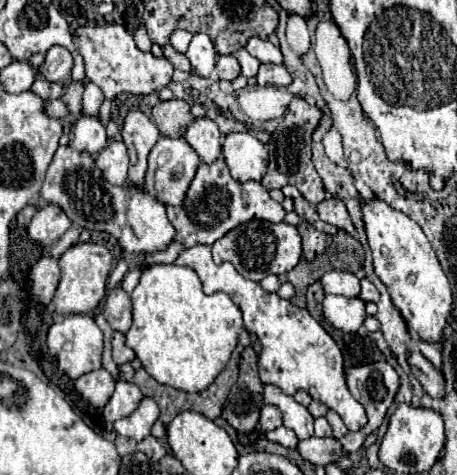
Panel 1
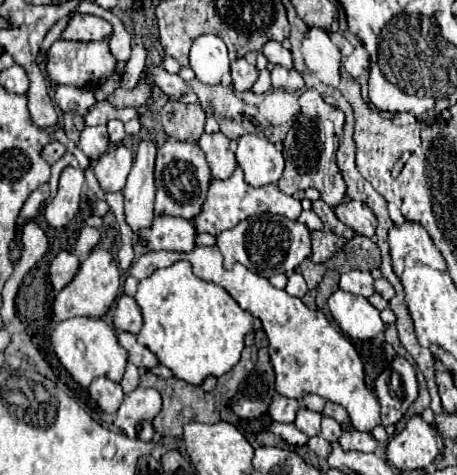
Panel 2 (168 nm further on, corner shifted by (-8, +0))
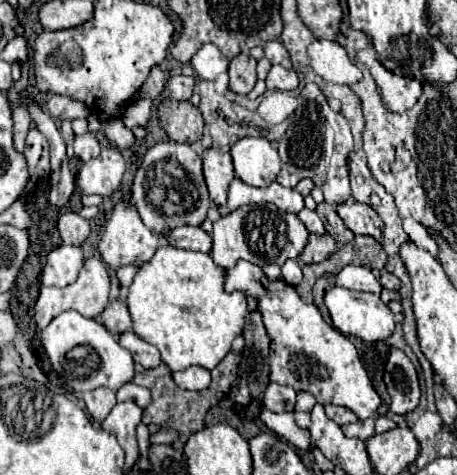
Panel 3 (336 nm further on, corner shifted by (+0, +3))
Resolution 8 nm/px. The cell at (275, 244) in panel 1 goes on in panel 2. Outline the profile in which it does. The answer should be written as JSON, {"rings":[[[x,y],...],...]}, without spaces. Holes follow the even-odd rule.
{"rings":[[[282,215],[248,217],[236,227],[222,231],[216,245],[224,255],[224,267],[232,269],[234,263],[242,263],[246,269],[266,279],[272,277],[272,273],[292,273],[304,259],[310,257],[310,233],[306,225],[284,219]]]}

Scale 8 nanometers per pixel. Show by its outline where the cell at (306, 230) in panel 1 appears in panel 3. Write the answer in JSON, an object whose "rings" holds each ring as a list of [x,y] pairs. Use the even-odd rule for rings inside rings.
{"rings":[[[310,234],[308,244],[306,244],[304,252],[300,254],[300,262],[306,262],[306,264],[322,262],[328,256],[332,256],[334,252],[336,252],[336,240],[330,234],[322,234],[322,236]]]}

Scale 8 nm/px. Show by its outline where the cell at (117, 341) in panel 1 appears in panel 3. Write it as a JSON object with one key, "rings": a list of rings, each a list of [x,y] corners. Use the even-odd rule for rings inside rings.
{"rings":[[[128,330],[128,332],[124,332],[124,334],[120,336],[120,344],[122,344],[124,348],[128,348],[128,350],[132,352],[134,360],[136,360],[138,364],[142,364],[144,368],[156,368],[156,366],[162,362],[158,348],[152,346],[152,344],[148,344],[148,342],[144,342],[144,340],[142,340],[140,336],[136,336],[132,330]]]}

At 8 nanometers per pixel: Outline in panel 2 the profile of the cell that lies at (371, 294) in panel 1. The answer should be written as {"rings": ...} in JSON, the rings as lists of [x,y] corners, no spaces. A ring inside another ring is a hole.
{"rings":[[[380,277],[380,279],[374,281],[374,289],[376,289],[376,293],[380,293],[386,301],[390,301],[390,299],[394,297],[394,289],[392,289],[392,285],[390,285],[384,277]]]}

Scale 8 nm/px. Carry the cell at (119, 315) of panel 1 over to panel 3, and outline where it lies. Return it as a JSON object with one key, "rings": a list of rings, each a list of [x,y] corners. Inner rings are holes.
{"rings":[[[118,300],[110,302],[100,316],[102,316],[104,326],[106,326],[114,336],[120,336],[122,332],[126,332],[126,330],[132,328],[132,318],[130,318],[128,306],[126,306],[124,302],[118,302]]]}

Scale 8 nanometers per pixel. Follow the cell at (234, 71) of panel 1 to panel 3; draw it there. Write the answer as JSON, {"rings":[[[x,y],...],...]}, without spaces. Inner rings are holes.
{"rings":[[[242,52],[230,60],[230,90],[236,94],[248,94],[256,84],[256,60]]]}

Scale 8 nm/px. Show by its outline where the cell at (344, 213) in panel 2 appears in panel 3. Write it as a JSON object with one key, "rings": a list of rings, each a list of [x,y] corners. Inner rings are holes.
{"rings":[[[348,200],[344,204],[340,204],[338,208],[340,218],[344,220],[344,224],[354,232],[354,234],[366,234],[372,236],[376,240],[382,238],[382,230],[384,230],[384,222],[382,218],[374,212],[374,208],[370,208],[368,204],[360,204],[356,200]]]}

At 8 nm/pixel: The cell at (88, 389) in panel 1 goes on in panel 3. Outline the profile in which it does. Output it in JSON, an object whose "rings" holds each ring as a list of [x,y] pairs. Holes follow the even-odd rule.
{"rings":[[[96,388],[96,390],[84,392],[82,398],[86,402],[88,414],[96,422],[102,422],[110,414],[110,410],[116,406],[116,394],[110,388]]]}

